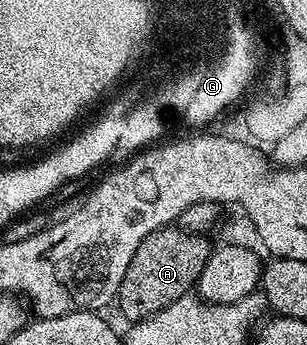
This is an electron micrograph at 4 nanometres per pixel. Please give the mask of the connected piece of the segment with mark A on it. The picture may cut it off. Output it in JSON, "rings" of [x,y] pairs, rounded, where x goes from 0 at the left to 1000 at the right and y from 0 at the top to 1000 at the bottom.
{"rings":[[[580,658],[515,664],[459,693],[459,716],[433,728],[420,786],[407,786],[407,809],[394,809],[381,852],[381,887],[417,919],[417,933],[450,936],[511,913],[511,901],[612,858],[638,835],[694,719],[691,701],[671,696],[678,690],[664,678],[622,675]]]}

